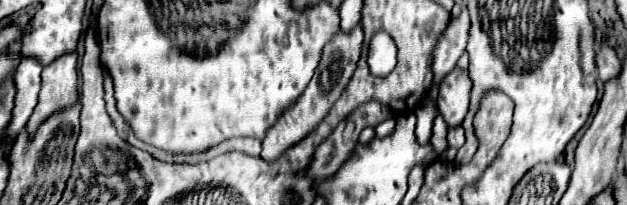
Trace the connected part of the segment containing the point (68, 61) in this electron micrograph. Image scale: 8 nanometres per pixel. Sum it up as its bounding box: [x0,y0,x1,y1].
[27,53,79,139]

